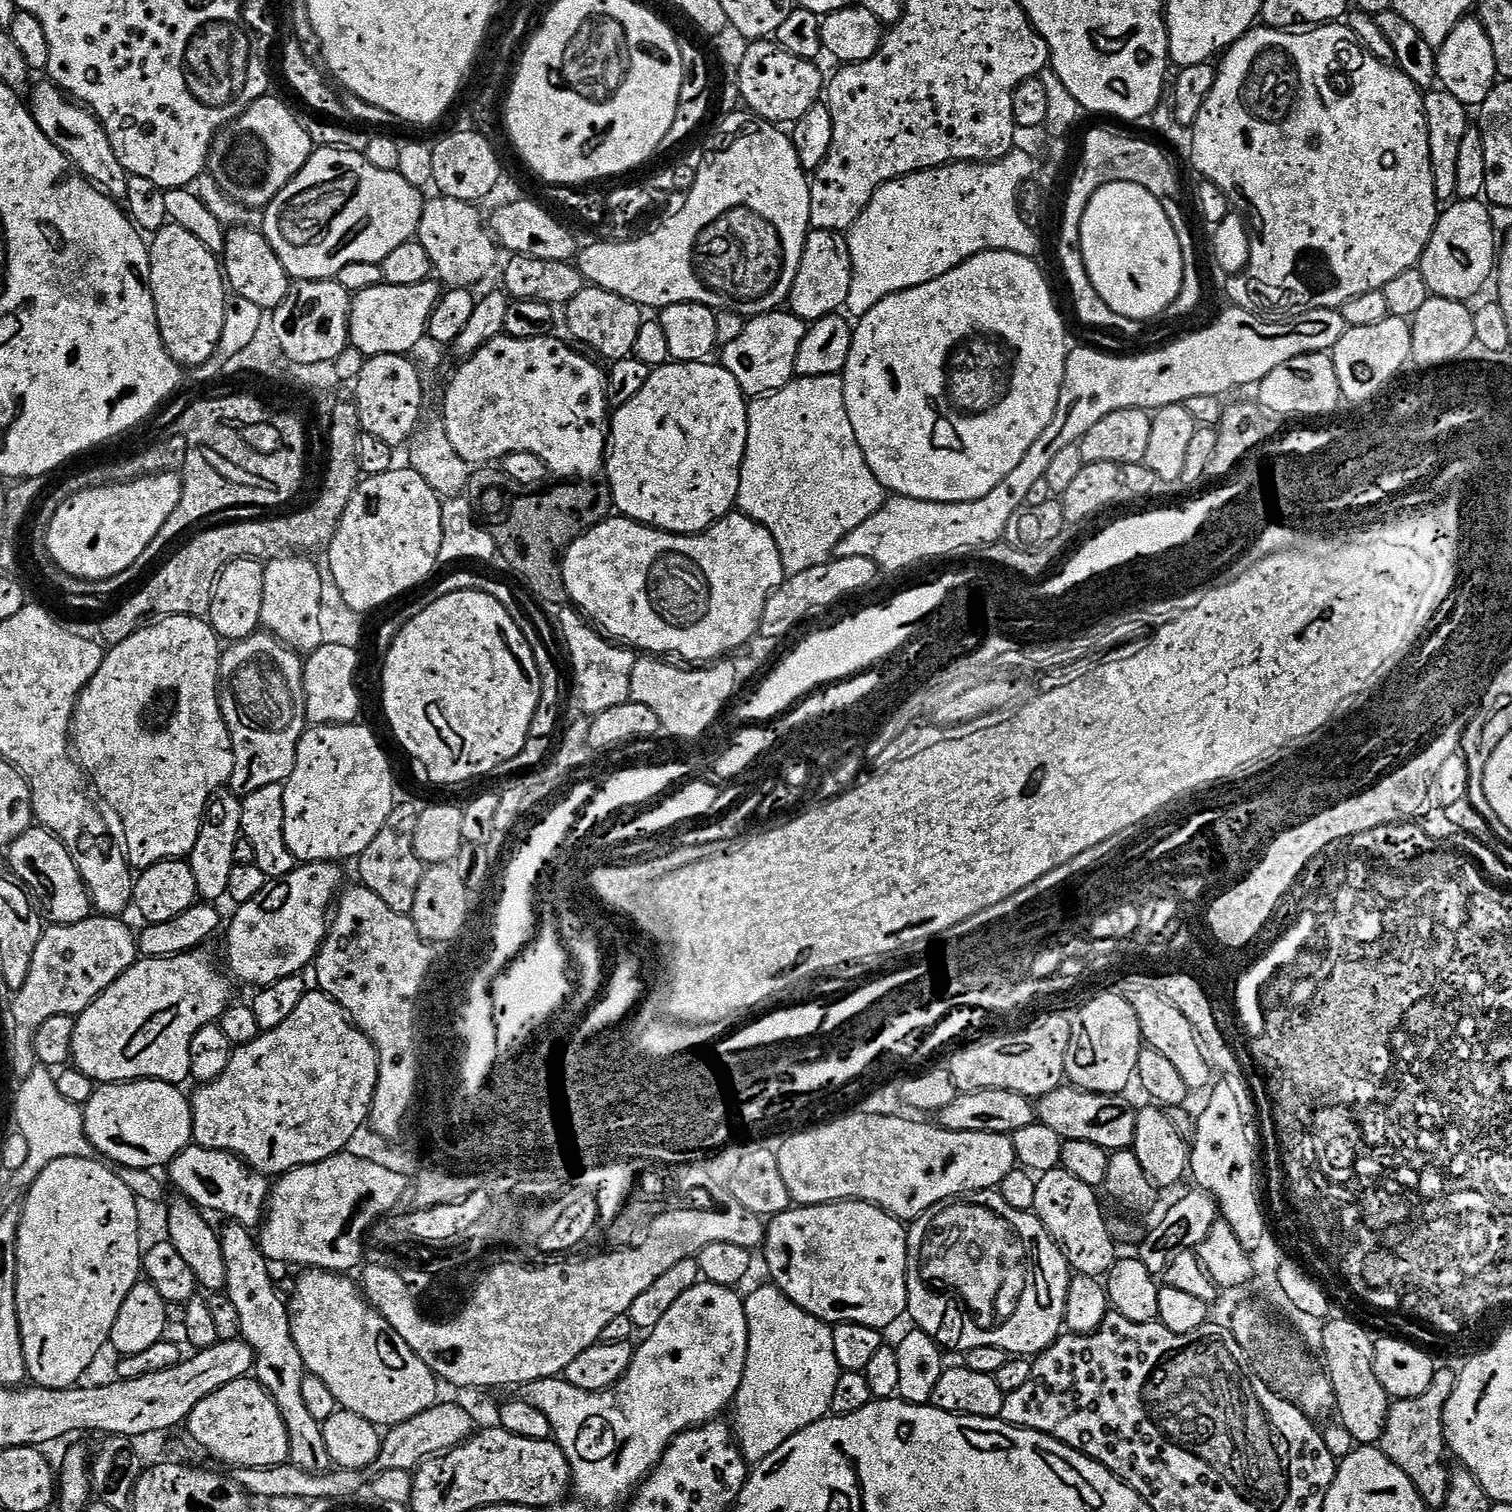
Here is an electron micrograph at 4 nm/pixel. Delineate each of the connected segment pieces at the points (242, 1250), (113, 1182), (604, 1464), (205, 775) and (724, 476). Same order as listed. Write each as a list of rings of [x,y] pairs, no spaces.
[[[232,1222],[229,1228],[219,1229],[222,1242],[222,1258],[226,1258],[226,1286],[224,1292],[234,1302],[238,1314],[242,1318],[240,1335],[252,1348],[254,1353],[254,1378],[274,1398],[282,1420],[288,1427],[290,1450],[288,1459],[298,1470],[307,1472],[331,1472],[334,1465],[330,1458],[330,1450],[326,1450],[324,1425],[310,1410],[306,1410],[306,1402],[302,1398],[302,1382],[306,1369],[302,1362],[302,1354],[298,1354],[298,1346],[292,1337],[292,1317],[289,1305],[280,1297],[272,1276],[268,1273],[269,1260],[260,1249],[260,1241],[253,1229],[244,1228]]]
[[[62,1158],[58,1162],[50,1162],[42,1174],[27,1189],[28,1196],[22,1200],[20,1229],[17,1232],[17,1310],[18,1325],[21,1326],[22,1347],[25,1350],[28,1380],[37,1388],[70,1388],[81,1383],[80,1380],[88,1372],[88,1367],[96,1360],[96,1355],[111,1341],[114,1322],[118,1318],[118,1310],[122,1310],[122,1302],[126,1302],[126,1294],[134,1290],[134,1286],[142,1276],[142,1247],[140,1248],[140,1208],[136,1195],[122,1182],[122,1178],[107,1163],[96,1158]]]
[[[701,1282],[690,1286],[690,1290],[686,1290],[686,1294],[682,1294],[682,1298],[678,1298],[678,1302],[674,1302],[674,1307],[662,1317],[662,1322],[658,1322],[658,1326],[654,1326],[647,1333],[648,1336],[633,1351],[632,1361],[626,1370],[626,1374],[613,1388],[606,1392],[587,1392],[586,1390],[578,1390],[578,1386],[570,1386],[570,1382],[560,1376],[551,1376],[550,1378],[542,1378],[535,1380],[529,1384],[521,1384],[518,1388],[519,1399],[530,1402],[530,1406],[538,1406],[538,1410],[542,1410],[542,1414],[546,1414],[546,1418],[550,1418],[550,1426],[553,1433],[557,1437],[564,1436],[562,1439],[562,1447],[566,1458],[572,1467],[572,1488],[580,1496],[588,1496],[588,1500],[592,1504],[597,1504],[600,1508],[612,1508],[615,1504],[623,1505],[635,1493],[636,1489],[644,1483],[647,1476],[652,1473],[656,1463],[664,1457],[664,1452],[668,1449],[668,1443],[672,1441],[678,1434],[682,1434],[688,1428],[698,1428],[702,1424],[713,1423],[717,1419],[719,1412],[729,1411],[730,1405],[735,1401],[738,1386],[742,1386],[742,1374],[746,1370],[746,1350],[748,1349],[748,1327],[746,1326],[746,1310],[744,1302],[736,1288],[727,1288],[726,1286],[718,1286],[717,1284],[709,1284]]]
[[[165,616],[139,628],[134,634],[130,634],[130,638],[126,638],[126,642],[111,645],[105,651],[102,666],[98,666],[98,674],[90,678],[90,682],[80,691],[80,697],[76,700],[76,714],[72,717],[70,733],[75,759],[85,777],[90,781],[91,787],[120,815],[128,847],[128,862],[133,869],[143,870],[163,860],[191,857],[194,846],[198,842],[198,834],[204,825],[204,814],[212,802],[212,797],[217,795],[232,779],[234,750],[224,715],[220,709],[221,651],[222,641],[207,619],[199,616]]]
[[[669,362],[661,366],[661,368],[654,368],[650,374],[650,379],[646,382],[646,387],[640,391],[633,398],[631,402],[626,402],[626,406],[615,409],[610,416],[610,443],[606,448],[606,483],[609,488],[612,489],[612,502],[615,511],[621,516],[628,517],[629,520],[636,520],[639,524],[644,524],[648,528],[657,528],[663,532],[674,532],[678,536],[692,536],[696,532],[704,532],[712,524],[717,524],[720,519],[728,515],[729,512],[736,508],[736,499],[738,498],[738,482],[740,481],[740,471],[742,470],[742,462],[744,461],[744,455],[746,454],[746,434],[748,433],[748,406],[749,401],[744,395],[744,391],[738,386],[738,381],[735,380],[734,374],[730,374],[730,370],[724,368],[723,363],[716,362],[701,362],[698,364],[678,364],[675,362]]]

